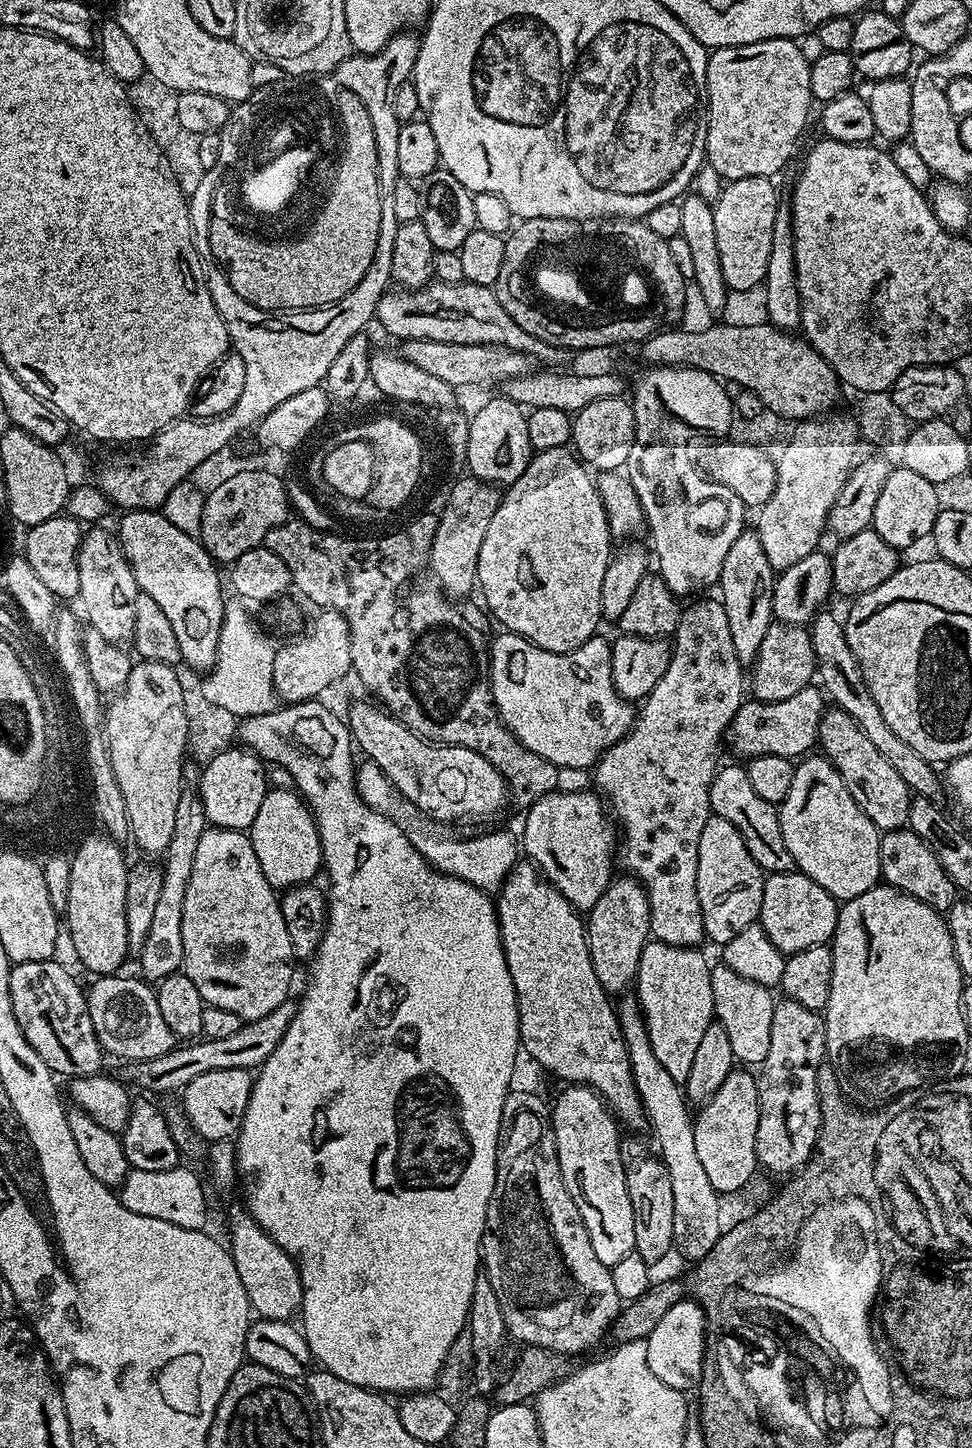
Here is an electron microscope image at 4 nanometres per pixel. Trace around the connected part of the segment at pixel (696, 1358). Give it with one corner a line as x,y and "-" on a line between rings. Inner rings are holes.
690,1298
673,1303
670,1310
662,1316
658,1326
648,1336
645,1344
647,1346
647,1365
650,1370
666,1386
678,1389
679,1392
693,1391
701,1378
701,1368
706,1357
704,1351
704,1322
705,1309

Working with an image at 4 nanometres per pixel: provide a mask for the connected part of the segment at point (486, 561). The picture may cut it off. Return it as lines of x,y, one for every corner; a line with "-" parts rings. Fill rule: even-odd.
555,448
533,455
531,462
522,470
522,478
507,485
506,491
500,497
498,510
494,510
494,518
490,518
490,526
486,529
486,538
482,538
482,550
478,550
478,566
476,567
476,582
478,592
484,595
483,603
490,613
491,619
501,625
501,629
513,632
515,636
526,638
532,644
537,644
547,652
572,652
582,646
589,638
597,635
599,624
602,624
600,607
602,606
602,578
606,578
608,561
614,555
614,537
608,528
608,515
604,509
604,500
596,488
593,473
568,448

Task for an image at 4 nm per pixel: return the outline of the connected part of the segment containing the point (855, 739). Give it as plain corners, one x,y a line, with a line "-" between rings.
829,707
820,720
818,744
838,774
842,774
842,782
846,782
846,790
850,790
850,798
858,802
862,814
866,814
866,818
870,818
870,822
874,822
881,833
892,832
895,828
907,825
913,793
881,751
874,748
870,738
862,734
858,722
854,722
850,714
840,707

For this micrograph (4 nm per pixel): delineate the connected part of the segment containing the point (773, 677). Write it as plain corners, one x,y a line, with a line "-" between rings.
773,622
762,640
762,650
750,672
750,692
757,701
765,704
794,698
798,690
809,687
816,676
816,654
812,633
803,624

